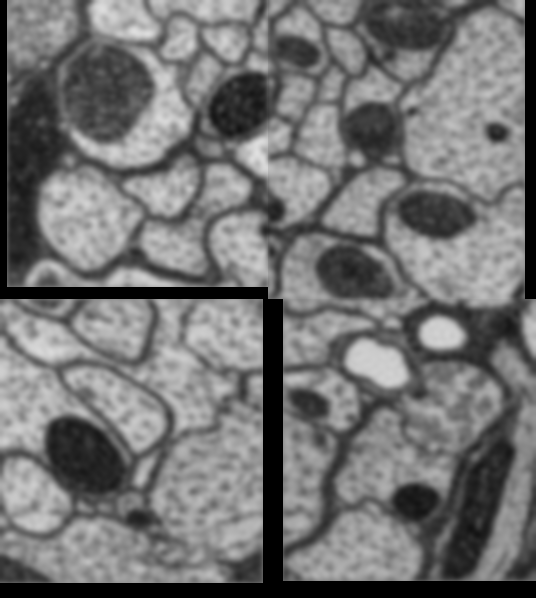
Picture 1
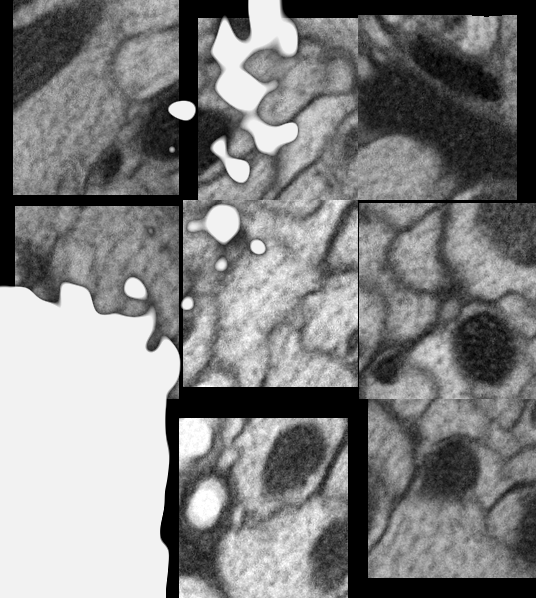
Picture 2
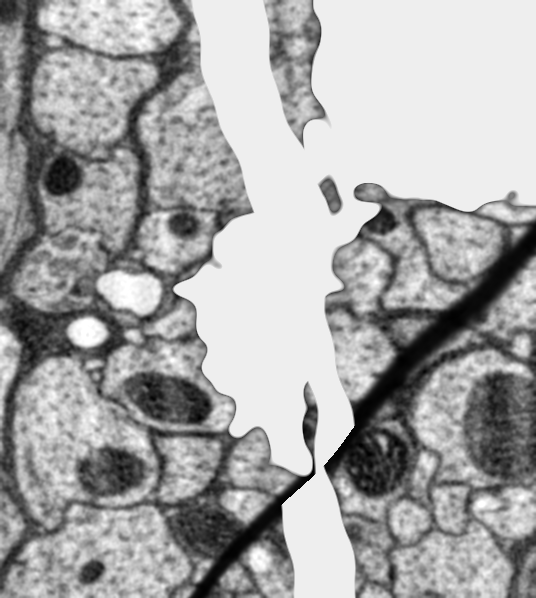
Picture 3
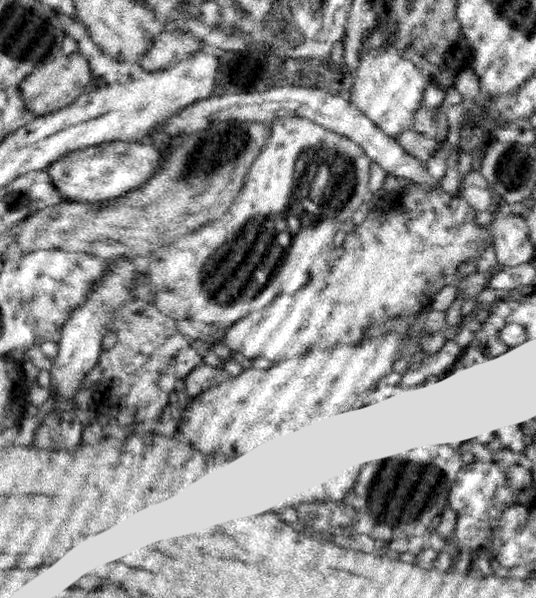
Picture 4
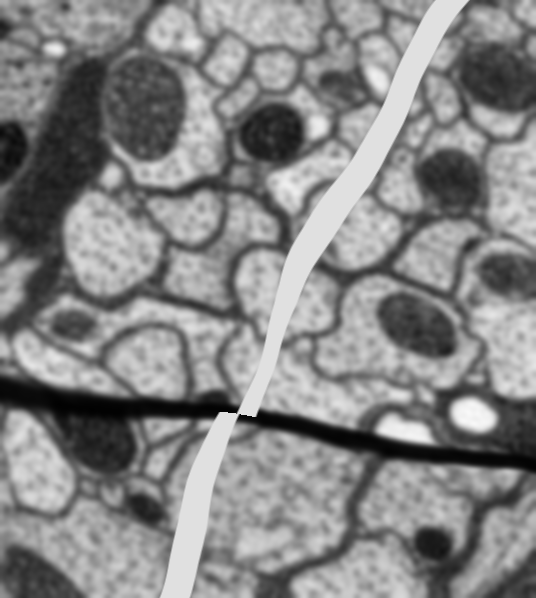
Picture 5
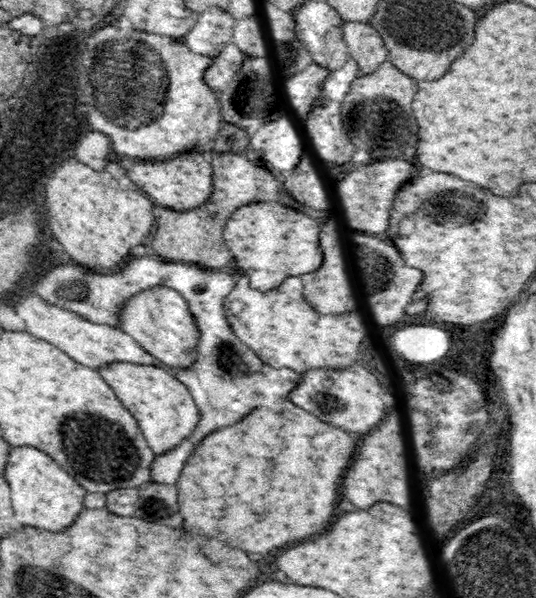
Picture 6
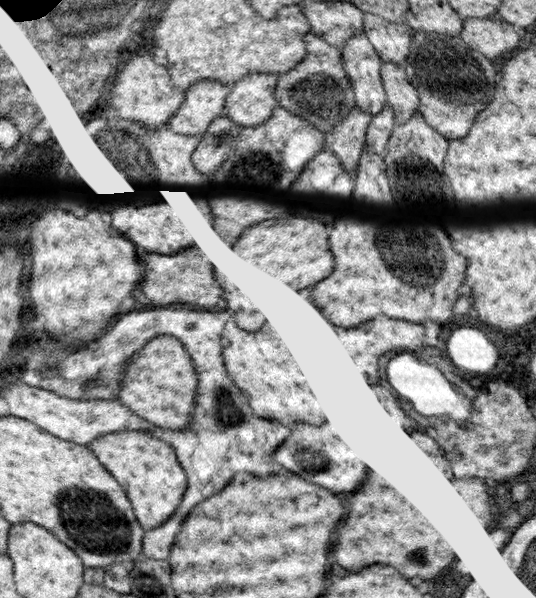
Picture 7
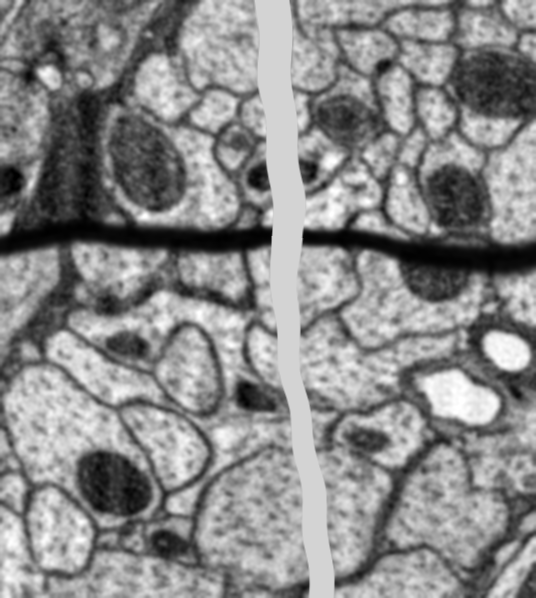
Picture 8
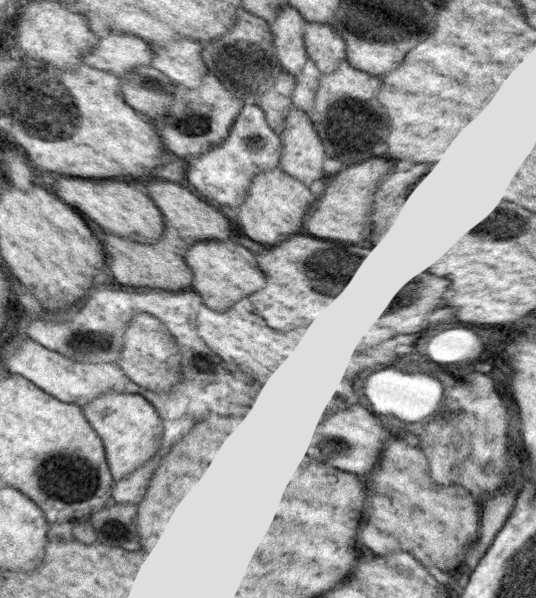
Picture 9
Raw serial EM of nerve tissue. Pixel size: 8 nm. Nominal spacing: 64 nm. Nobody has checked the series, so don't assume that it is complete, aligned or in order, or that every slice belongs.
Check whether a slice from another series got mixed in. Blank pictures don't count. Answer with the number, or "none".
4

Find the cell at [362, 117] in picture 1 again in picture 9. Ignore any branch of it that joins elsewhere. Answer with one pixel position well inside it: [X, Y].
[345, 112]

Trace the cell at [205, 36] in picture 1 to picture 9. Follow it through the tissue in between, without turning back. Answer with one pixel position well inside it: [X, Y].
[180, 62]

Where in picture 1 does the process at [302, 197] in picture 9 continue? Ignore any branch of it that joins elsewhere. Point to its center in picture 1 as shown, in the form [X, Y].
[290, 192]

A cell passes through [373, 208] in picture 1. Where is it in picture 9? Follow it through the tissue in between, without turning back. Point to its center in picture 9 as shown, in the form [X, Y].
[343, 211]

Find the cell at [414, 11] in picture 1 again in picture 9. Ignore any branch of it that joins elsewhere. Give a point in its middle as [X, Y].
[380, 22]

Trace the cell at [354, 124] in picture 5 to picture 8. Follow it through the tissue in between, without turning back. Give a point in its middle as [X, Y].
[381, 154]

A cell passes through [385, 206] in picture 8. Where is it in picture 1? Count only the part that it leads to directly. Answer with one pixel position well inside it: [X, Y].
[317, 140]

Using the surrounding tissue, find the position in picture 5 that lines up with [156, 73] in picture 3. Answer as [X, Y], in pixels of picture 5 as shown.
[289, 578]

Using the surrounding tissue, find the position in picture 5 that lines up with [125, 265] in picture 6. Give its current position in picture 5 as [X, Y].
[133, 306]

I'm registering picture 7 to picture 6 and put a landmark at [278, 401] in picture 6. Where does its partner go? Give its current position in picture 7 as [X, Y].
[257, 456]

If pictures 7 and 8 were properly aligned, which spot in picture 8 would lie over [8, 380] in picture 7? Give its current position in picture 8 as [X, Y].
[41, 317]

